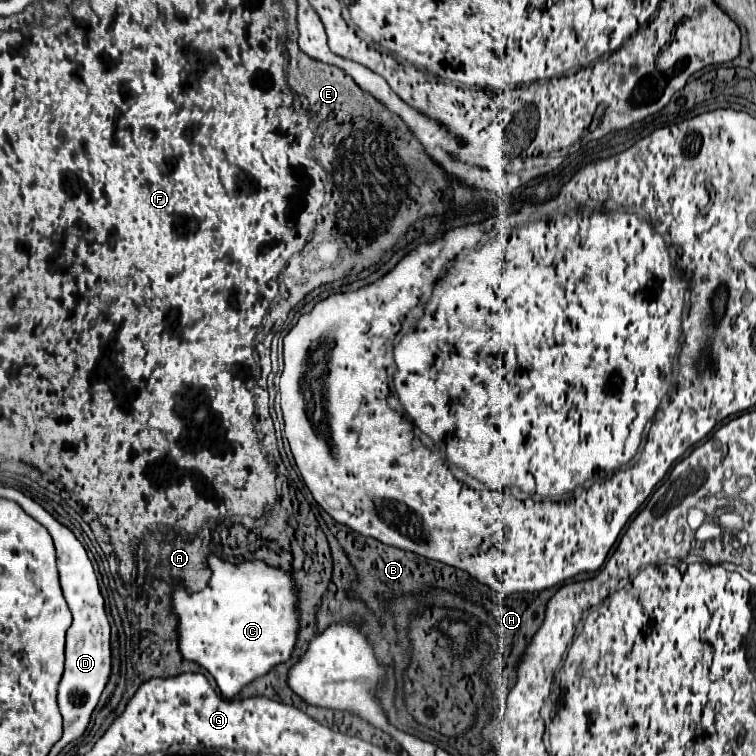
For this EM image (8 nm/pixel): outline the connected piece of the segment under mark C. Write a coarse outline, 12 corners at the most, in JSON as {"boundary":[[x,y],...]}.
{"boundary":[[209,558],[173,588],[183,658],[225,698],[291,656],[293,580]]}

